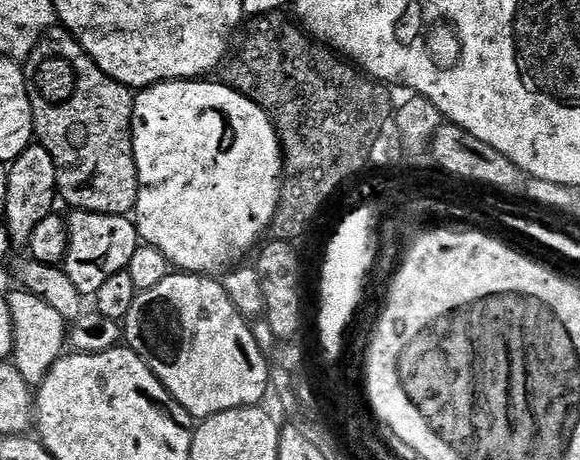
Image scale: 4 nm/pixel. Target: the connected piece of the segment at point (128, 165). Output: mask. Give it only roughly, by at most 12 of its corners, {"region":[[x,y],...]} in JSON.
{"region":[[73,36],[28,59],[61,201],[129,215],[134,94]]}

